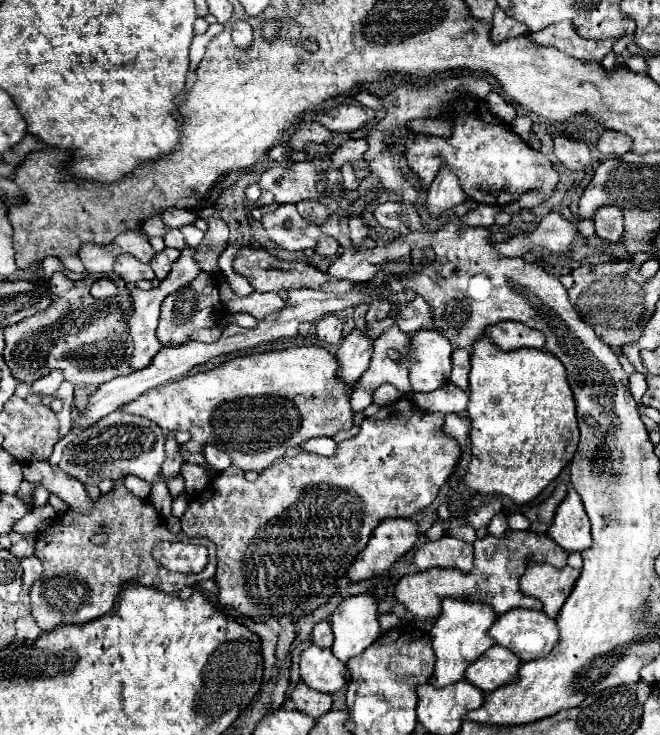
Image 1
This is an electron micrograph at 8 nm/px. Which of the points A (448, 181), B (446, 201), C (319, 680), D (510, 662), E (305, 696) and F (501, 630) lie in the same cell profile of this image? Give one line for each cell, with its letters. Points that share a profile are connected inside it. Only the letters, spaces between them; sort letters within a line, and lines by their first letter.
A B
C
D
E
F

